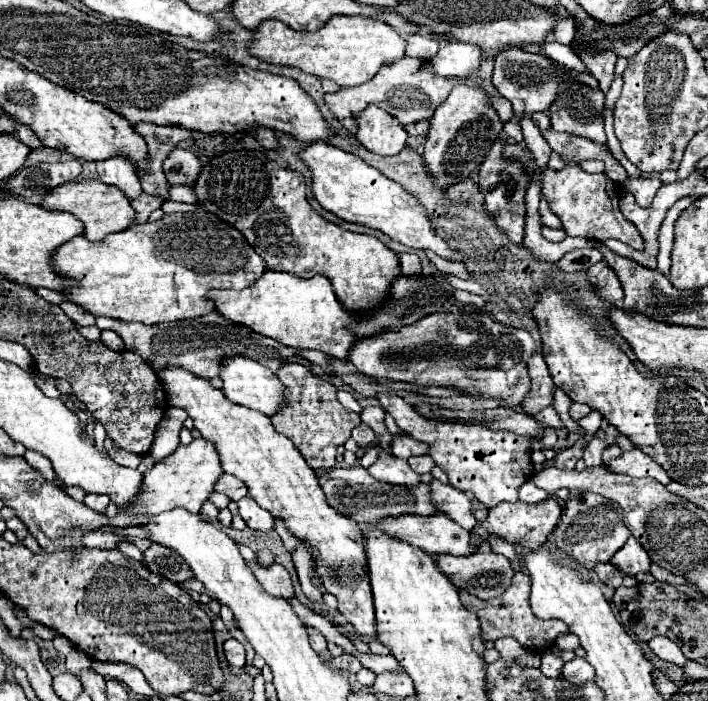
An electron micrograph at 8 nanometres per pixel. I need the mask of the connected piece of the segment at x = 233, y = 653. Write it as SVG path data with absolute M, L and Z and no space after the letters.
M230 638L224 642L224 654L226 654L226 660L228 660L228 666L232 668L242 668L246 664L246 652L244 652L244 646Z

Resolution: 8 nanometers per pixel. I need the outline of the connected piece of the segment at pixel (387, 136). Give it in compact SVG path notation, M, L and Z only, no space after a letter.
M374 104L360 114L356 138L366 150L380 156L396 156L408 142L408 134L402 124Z

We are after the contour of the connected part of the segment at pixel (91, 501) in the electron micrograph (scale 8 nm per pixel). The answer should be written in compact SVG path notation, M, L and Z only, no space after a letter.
M86 494L86 498L84 498L84 504L86 504L88 508L100 512L100 514L106 512L108 502L110 502L110 500L108 500L108 496L104 496L104 494Z

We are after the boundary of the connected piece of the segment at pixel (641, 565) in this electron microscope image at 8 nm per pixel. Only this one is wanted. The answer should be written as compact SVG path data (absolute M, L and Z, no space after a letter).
M630 536L628 542L616 552L616 556L612 556L608 564L612 564L614 568L618 568L620 572L628 576L636 576L638 572L650 570L650 556L640 546L640 542L634 536Z

